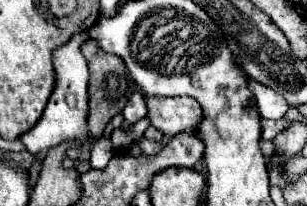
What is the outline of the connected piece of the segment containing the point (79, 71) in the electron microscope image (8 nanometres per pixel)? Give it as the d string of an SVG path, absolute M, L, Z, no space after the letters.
M79 32L75 34L67 44L63 44L55 54L53 54L53 64L55 64L55 74L57 74L57 86L43 110L41 120L27 132L23 132L19 136L19 142L31 152L31 154L39 154L43 150L49 150L53 146L59 146L61 142L83 142L85 138L89 140L89 128L87 128L87 80L89 80L89 70L87 70L87 62L81 54L81 44L89 38L87 32Z

